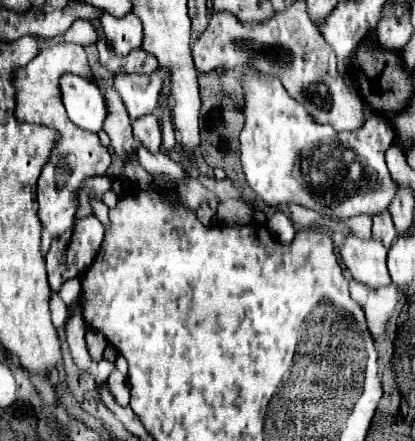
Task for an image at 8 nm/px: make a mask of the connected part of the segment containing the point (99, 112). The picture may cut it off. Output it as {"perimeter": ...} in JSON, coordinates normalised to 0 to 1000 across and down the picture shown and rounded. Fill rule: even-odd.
{"perimeter":[[[157,168],[147,177],[147,204],[171,277],[200,295],[239,299],[263,259],[243,200],[229,186],[210,186],[181,168]]]}

